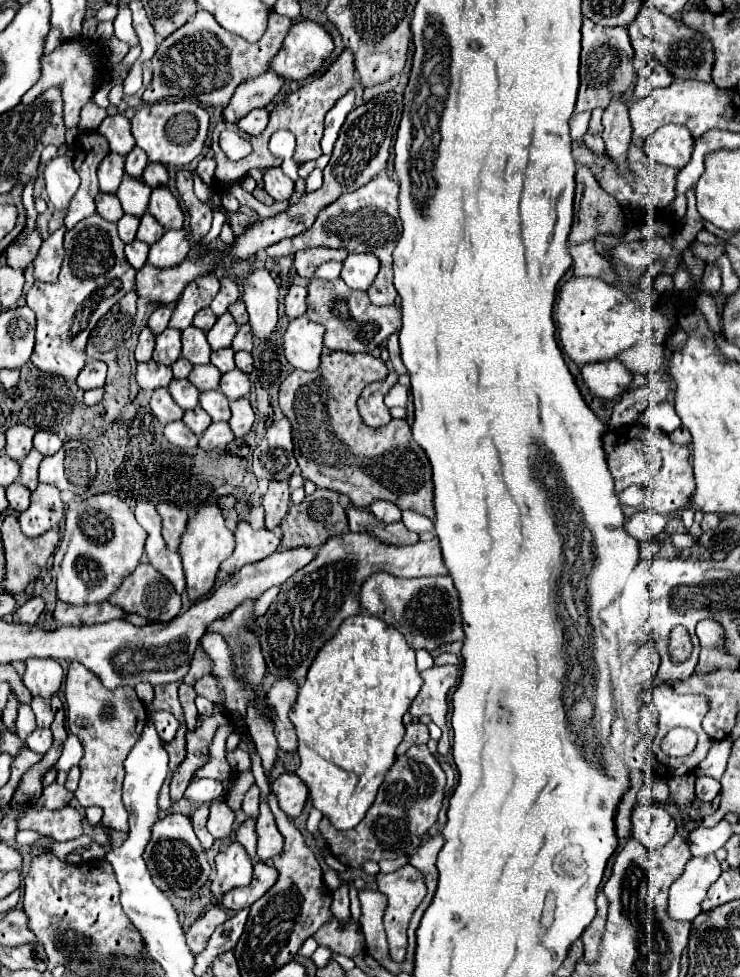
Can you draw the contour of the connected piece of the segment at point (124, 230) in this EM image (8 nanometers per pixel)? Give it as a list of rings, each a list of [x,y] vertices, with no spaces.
[[[124,214],[118,222],[118,236],[122,242],[132,242],[136,238],[136,230],[138,230],[138,218],[136,216],[130,216],[130,214]]]

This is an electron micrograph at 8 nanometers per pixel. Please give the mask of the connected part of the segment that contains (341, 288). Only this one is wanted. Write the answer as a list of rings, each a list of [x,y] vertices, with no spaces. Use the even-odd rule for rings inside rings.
[[[312,278],[308,284],[308,318],[326,326],[324,346],[328,350],[342,352],[372,352],[378,348],[392,332],[400,330],[400,308],[396,306],[372,306],[368,294],[348,288],[340,278],[336,282],[320,282]],[[362,328],[362,338],[360,338]]]

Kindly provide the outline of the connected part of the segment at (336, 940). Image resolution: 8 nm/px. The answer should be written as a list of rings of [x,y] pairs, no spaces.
[[[332,918],[332,922],[324,924],[314,936],[318,946],[326,946],[332,950],[332,954],[344,954],[344,956],[358,956],[364,950],[364,936],[360,934],[360,928],[354,920],[350,920],[344,928]]]

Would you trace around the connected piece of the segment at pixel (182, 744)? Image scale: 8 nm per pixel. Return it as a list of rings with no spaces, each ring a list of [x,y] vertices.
[[[178,728],[176,742],[166,744],[166,750],[170,754],[170,770],[176,770],[182,764],[184,756],[186,756],[186,730]]]

